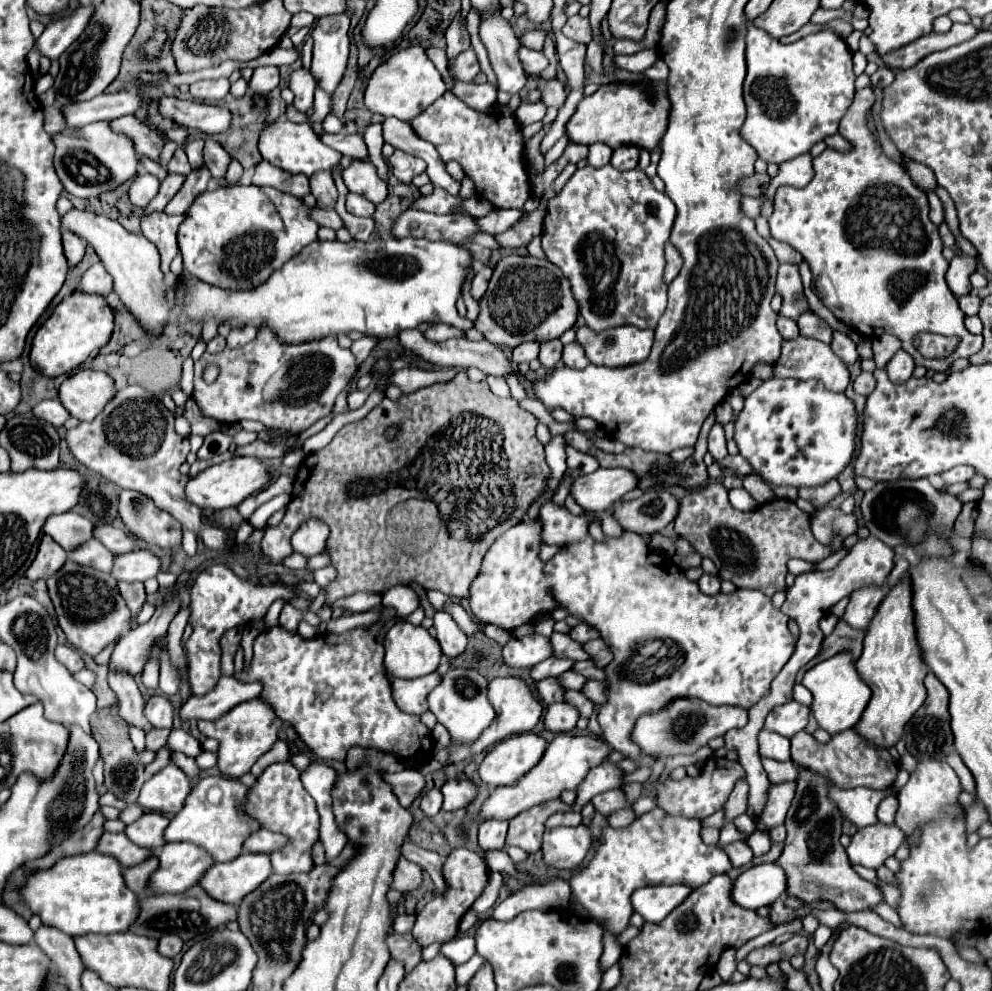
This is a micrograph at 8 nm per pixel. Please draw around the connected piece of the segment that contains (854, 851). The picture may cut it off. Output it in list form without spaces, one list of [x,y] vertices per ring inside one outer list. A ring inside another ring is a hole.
[[[874,824],[868,828],[860,828],[854,836],[850,846],[846,848],[848,858],[852,864],[862,864],[866,868],[878,868],[890,858],[898,846],[904,842],[902,830],[896,824]]]

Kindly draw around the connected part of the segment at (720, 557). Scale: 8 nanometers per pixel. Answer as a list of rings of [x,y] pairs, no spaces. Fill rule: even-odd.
[[[716,480],[682,498],[674,530],[680,538],[688,540],[700,556],[706,556],[716,564],[722,580],[730,580],[738,588],[760,590],[770,598],[778,590],[784,590],[784,578],[788,574],[786,562],[790,558],[818,562],[828,556],[828,548],[814,540],[810,514],[802,512],[794,502],[778,498],[756,510],[740,512],[730,506],[728,490]]]

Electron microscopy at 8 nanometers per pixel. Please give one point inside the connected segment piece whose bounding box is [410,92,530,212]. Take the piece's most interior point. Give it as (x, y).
(490, 147)

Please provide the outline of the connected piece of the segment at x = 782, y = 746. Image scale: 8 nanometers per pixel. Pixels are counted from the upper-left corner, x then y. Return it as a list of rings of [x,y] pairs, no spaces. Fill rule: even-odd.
[[[762,730],[762,734],[758,736],[758,742],[760,742],[760,756],[768,756],[780,762],[790,760],[790,740],[788,738]]]

